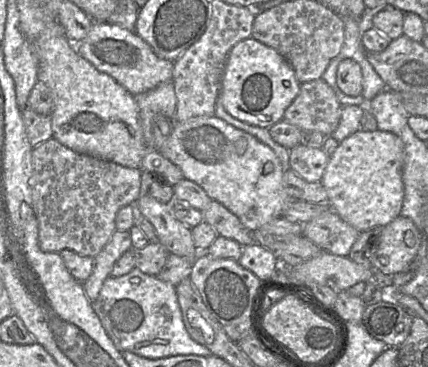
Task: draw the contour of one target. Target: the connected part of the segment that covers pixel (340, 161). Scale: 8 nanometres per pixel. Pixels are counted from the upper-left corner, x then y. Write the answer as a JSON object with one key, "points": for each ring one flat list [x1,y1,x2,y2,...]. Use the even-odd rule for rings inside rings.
{"points":[[379,129,357,130,339,143,321,178,330,208,359,232,384,227,400,216,403,167,404,145,397,135]]}

